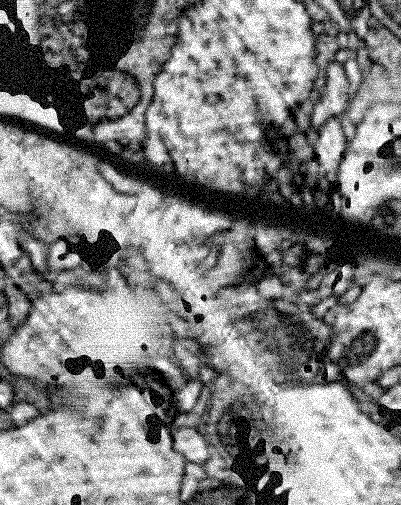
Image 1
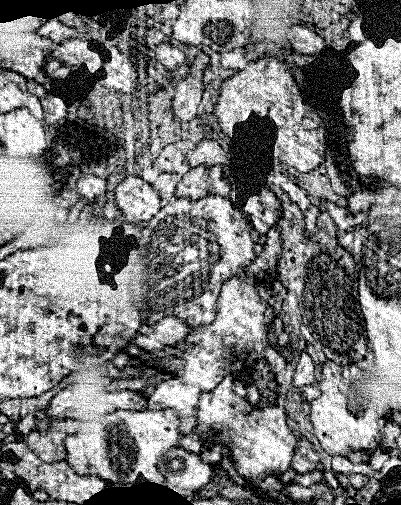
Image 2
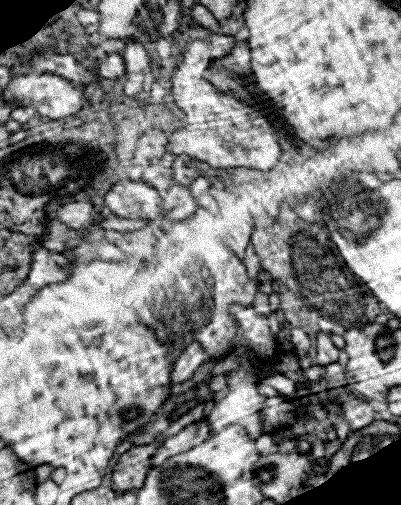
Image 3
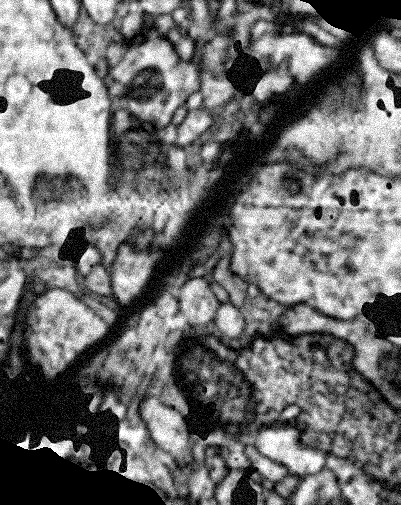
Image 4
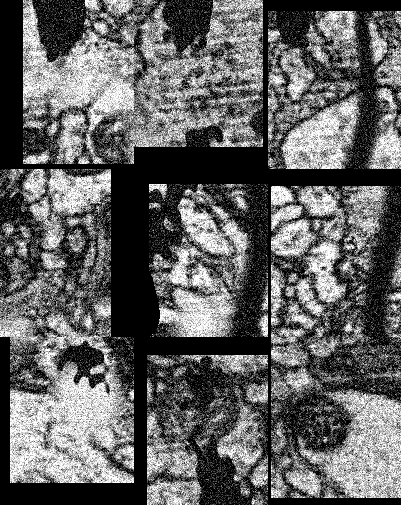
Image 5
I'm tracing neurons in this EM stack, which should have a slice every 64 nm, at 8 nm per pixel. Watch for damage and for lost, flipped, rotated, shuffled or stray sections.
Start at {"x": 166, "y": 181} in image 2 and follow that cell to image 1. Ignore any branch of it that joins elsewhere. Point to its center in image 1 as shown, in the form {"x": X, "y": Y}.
{"x": 121, "y": 207}

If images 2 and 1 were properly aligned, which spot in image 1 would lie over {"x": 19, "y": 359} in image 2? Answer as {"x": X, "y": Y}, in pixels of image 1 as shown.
{"x": 276, "y": 62}

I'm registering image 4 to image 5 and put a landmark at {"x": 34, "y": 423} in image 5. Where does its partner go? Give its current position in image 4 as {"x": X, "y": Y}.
{"x": 78, "y": 109}

